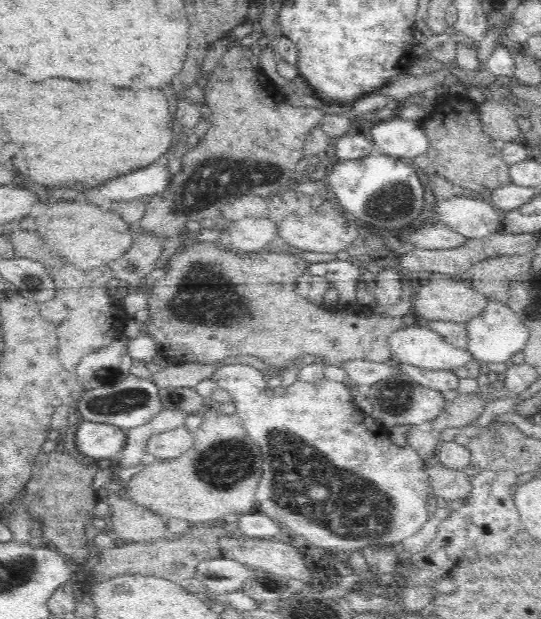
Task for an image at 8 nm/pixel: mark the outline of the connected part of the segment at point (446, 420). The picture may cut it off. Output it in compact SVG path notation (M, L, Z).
M461 394L454 401L446 402L442 413L433 419L433 432L440 433L450 428L472 425L485 411L487 400L475 394Z

